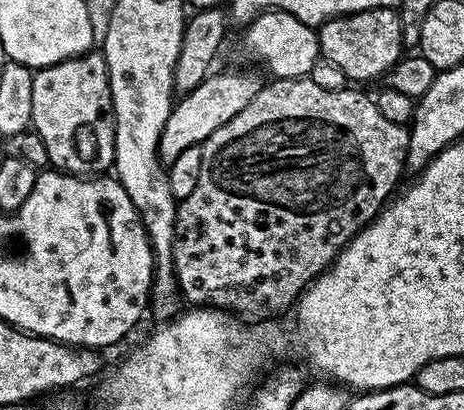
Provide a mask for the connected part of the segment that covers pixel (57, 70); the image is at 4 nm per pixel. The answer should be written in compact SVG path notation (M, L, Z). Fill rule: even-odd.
M103 53L79 54L77 58L67 58L53 66L39 67L33 73L33 112L30 126L35 137L40 138L45 145L48 161L57 171L81 176L103 175L111 171L116 161L116 117L112 111L108 65Z

